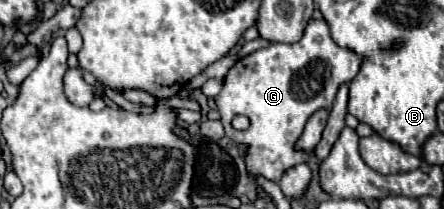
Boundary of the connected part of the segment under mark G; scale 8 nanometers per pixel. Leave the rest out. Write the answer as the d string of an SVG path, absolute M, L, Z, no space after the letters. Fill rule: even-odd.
M311 19L297 43L271 43L267 49L259 49L239 59L225 75L223 89L215 103L221 113L225 135L249 147L245 159L249 173L279 181L285 169L305 163L309 155L295 151L293 145L303 133L307 119L315 111L331 107L339 85L351 81L357 75L359 65L361 57L339 47L331 39L329 27L323 19ZM235 115L245 115L251 121L249 129L233 129L231 121Z

